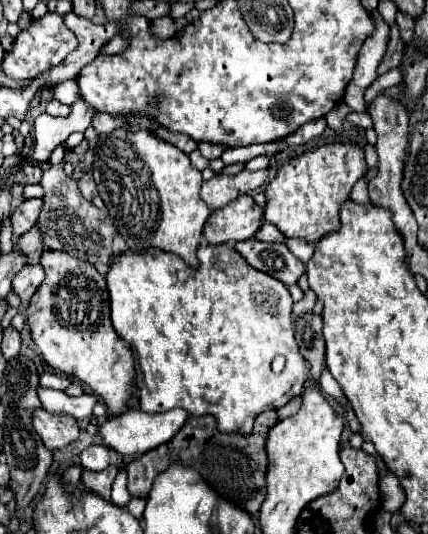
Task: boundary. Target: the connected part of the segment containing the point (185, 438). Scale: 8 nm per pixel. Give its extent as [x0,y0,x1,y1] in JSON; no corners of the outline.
[126,410,276,516]

